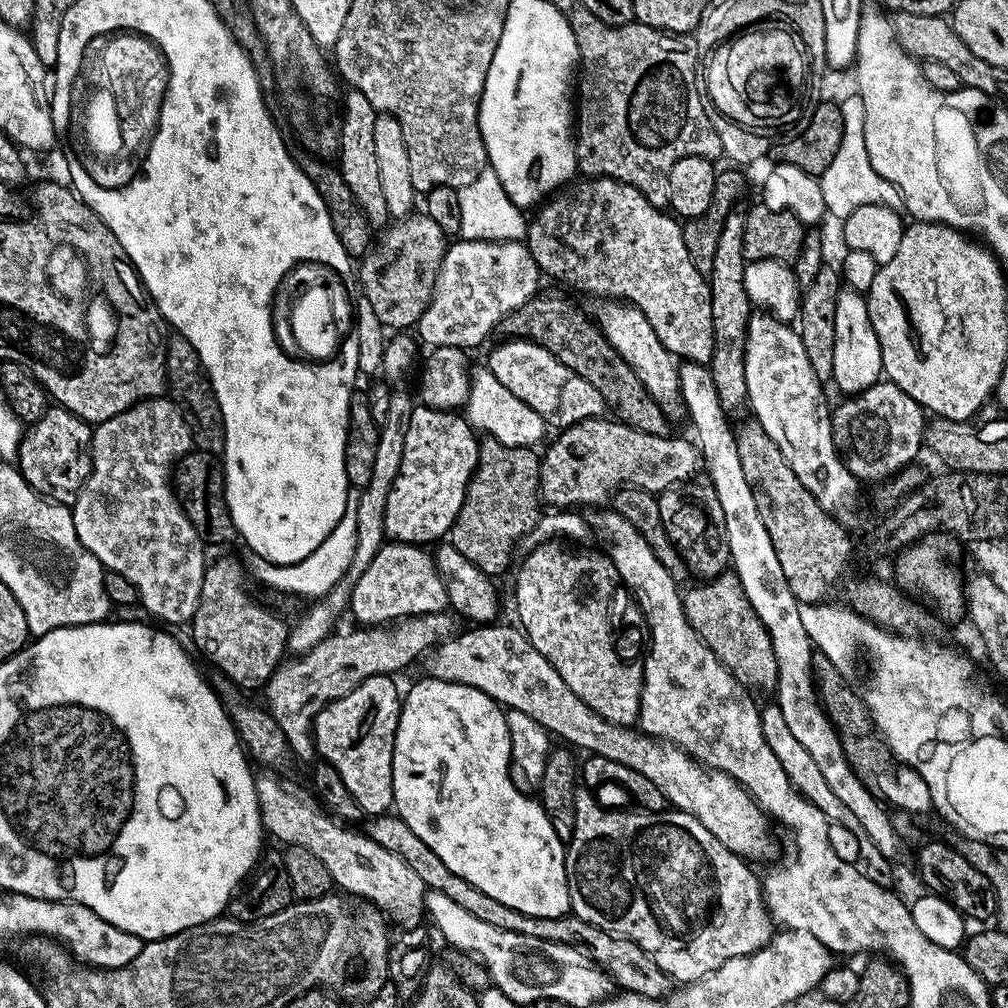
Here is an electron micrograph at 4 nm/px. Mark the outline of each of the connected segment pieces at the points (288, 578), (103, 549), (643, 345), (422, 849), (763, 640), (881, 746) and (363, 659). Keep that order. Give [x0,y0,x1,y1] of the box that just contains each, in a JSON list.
[[252,495,358,598],[70,398,206,625],[594,298,682,418],[366,814,674,1000],[683,570,778,693],[814,655,934,816],[262,611,453,761]]

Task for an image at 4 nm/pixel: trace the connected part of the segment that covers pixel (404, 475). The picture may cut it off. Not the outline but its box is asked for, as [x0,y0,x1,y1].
[385,407,480,546]

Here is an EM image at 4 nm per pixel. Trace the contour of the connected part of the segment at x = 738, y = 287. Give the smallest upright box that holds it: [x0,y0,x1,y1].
[710,210,754,414]

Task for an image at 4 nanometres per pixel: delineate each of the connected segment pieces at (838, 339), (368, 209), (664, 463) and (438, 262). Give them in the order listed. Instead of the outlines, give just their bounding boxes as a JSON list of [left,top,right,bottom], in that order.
[[832,286,884,394],[338,90,390,230],[540,418,702,510],[358,214,449,330]]

